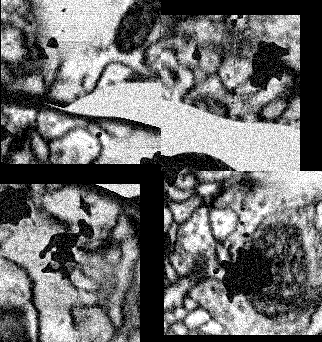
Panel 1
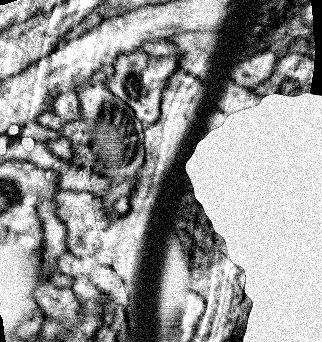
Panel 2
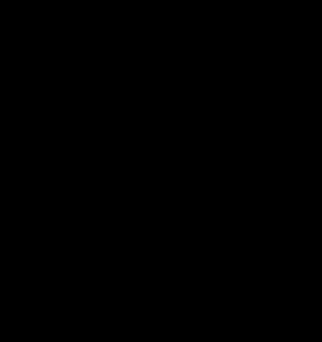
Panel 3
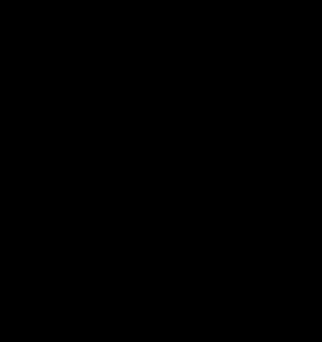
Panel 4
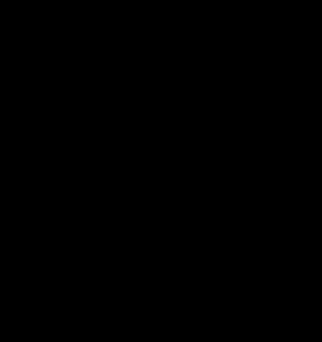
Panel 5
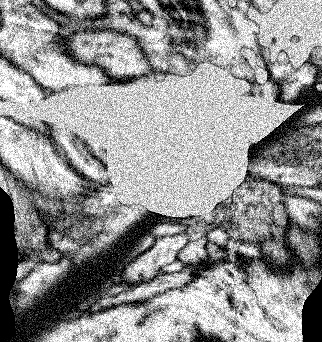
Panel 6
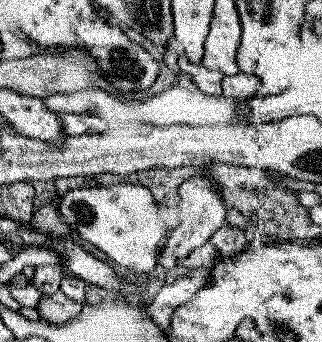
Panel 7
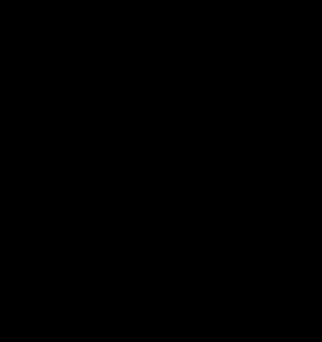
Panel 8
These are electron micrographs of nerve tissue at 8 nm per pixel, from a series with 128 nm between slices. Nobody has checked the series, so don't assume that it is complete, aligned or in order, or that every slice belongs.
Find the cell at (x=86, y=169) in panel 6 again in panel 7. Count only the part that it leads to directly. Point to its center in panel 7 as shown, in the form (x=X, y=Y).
(x=76, y=125)

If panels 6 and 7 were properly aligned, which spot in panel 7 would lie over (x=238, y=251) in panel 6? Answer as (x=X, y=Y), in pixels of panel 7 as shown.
(x=263, y=244)

